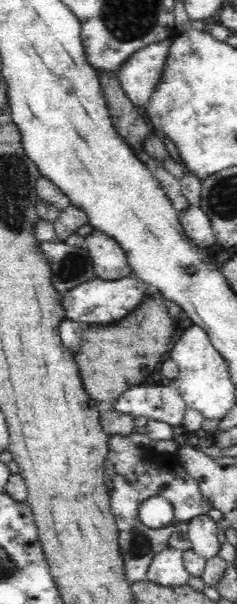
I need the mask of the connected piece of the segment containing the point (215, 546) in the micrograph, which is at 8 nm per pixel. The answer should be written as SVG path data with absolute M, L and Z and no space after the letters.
M206 514L193 517L188 521L188 535L191 539L192 549L204 559L216 557L220 551L218 542L218 526Z

